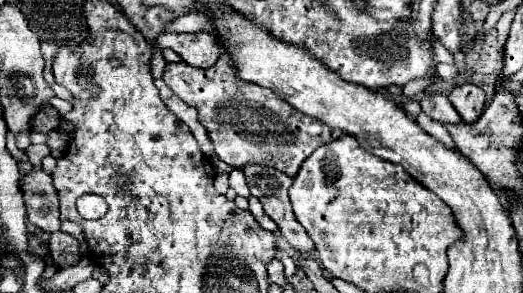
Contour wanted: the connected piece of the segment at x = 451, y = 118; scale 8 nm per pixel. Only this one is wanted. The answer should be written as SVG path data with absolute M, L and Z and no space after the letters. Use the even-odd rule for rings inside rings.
M434 94L428 98L420 100L422 110L436 122L440 124L460 124L460 114L456 112L456 108L450 104L450 100L444 94Z

